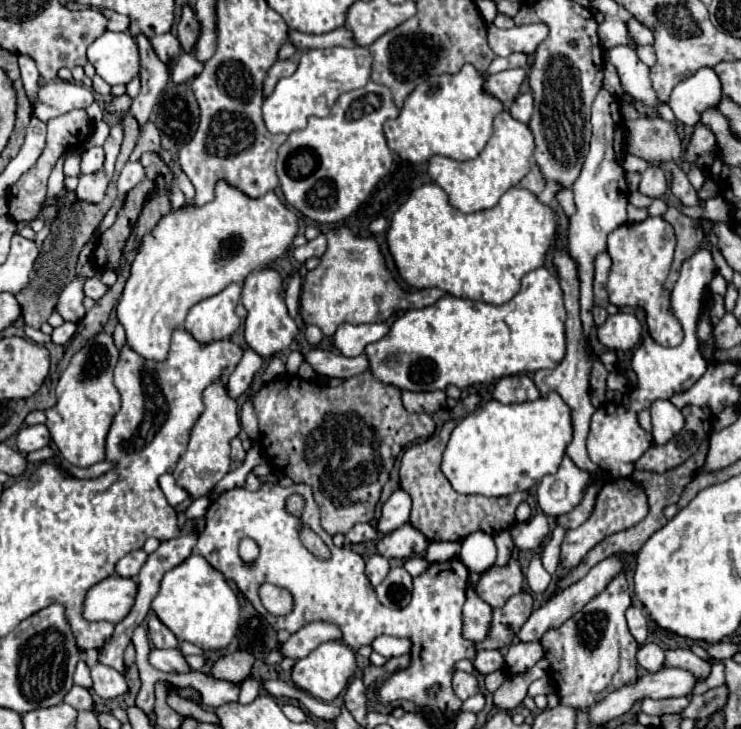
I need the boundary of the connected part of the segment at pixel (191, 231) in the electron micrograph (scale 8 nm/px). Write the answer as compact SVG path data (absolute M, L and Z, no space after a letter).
M223 179L215 183L215 199L211 203L201 207L187 203L179 209L171 209L159 219L151 233L143 235L139 251L131 263L129 279L117 305L117 319L127 331L127 345L145 359L163 361L169 351L173 329L183 325L187 311L195 303L219 293L231 283L241 285L251 271L267 267L269 263L279 259L293 243L297 231L297 215L289 207L285 207L275 191L253 199Z

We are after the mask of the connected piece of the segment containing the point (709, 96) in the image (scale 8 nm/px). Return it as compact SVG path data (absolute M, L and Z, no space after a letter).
M701 67L697 73L693 73L689 79L681 81L667 101L667 105L673 109L675 117L683 125L697 125L701 113L717 105L721 99L721 81L713 67Z

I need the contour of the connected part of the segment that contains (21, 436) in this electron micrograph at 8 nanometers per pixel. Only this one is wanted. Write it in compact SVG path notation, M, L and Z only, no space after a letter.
M27 425L17 433L17 447L21 453L43 449L49 443L49 429L45 425Z

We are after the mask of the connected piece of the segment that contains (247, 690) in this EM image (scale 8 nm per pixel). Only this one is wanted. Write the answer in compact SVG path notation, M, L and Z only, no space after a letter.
M247 677L245 681L241 681L241 683L239 683L239 687L241 687L239 701L241 701L243 705L247 705L247 703L255 701L255 699L257 699L257 695L259 695L259 689L261 689L259 681L257 681L257 679L253 679L253 677Z

